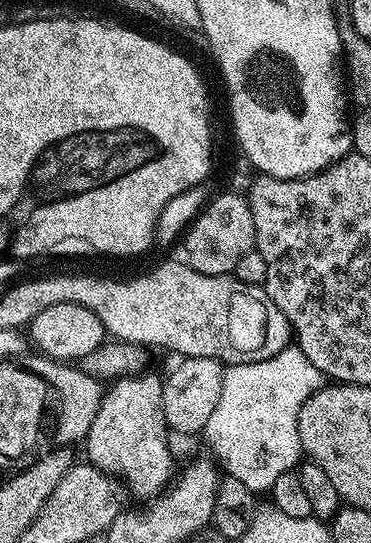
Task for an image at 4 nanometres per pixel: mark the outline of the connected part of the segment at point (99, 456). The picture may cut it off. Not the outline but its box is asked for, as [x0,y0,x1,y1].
[85,375,176,499]

